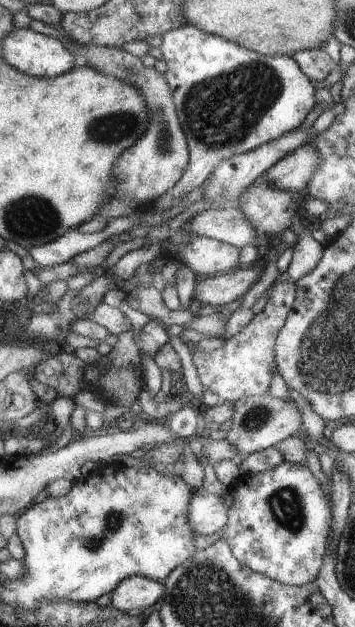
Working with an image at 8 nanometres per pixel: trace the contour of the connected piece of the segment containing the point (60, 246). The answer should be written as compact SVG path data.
M191 25L169 30L169 32L165 32L161 36L161 39L162 44L159 48L161 49L163 60L167 64L167 72L164 74L165 82L171 88L177 116L183 134L185 134L189 150L189 163L185 172L183 172L183 176L165 195L161 195L153 204L147 204L141 208L141 210L137 211L137 216L133 216L133 218L114 218L110 220L109 224L102 231L93 233L67 229L63 236L56 238L54 241L27 249L39 266L49 268L49 266L53 267L55 264L59 265L63 264L63 262L69 262L73 256L91 250L108 239L120 237L120 235L123 235L124 232L127 233L137 224L142 225L141 218L143 216L170 209L175 202L181 202L189 192L193 192L195 188L201 186L221 162L233 156L251 152L251 150L255 150L255 148L259 148L259 146L263 146L267 142L277 140L283 134L298 129L311 110L319 103L317 98L315 98L317 88L313 86L313 82L305 76L301 68L299 68L299 64L290 56L259 54L253 52L253 50L238 46L238 44L233 44L233 42L227 42L225 38L201 32L201 28L195 28L195 26Z

